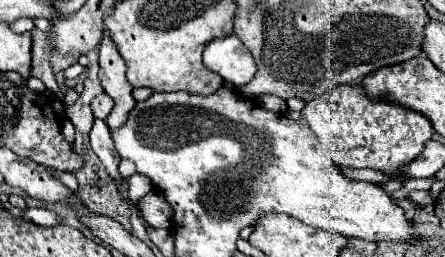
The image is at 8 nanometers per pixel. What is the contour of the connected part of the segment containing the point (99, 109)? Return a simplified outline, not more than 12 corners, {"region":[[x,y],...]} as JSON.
{"region":[[97,95],[91,109],[97,119],[105,121],[113,109],[109,95]]}

